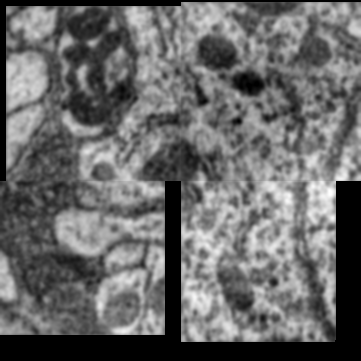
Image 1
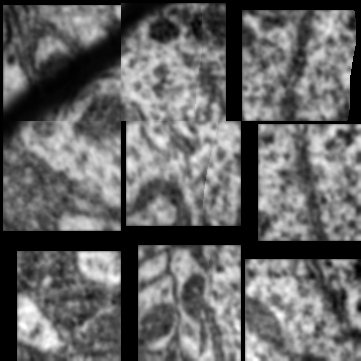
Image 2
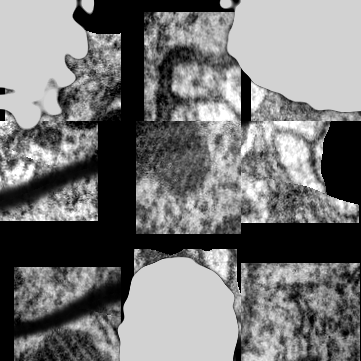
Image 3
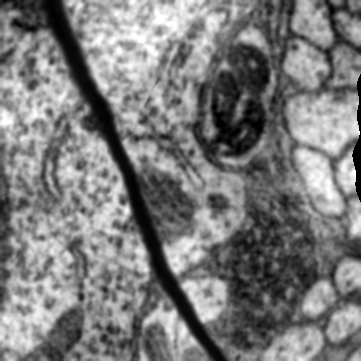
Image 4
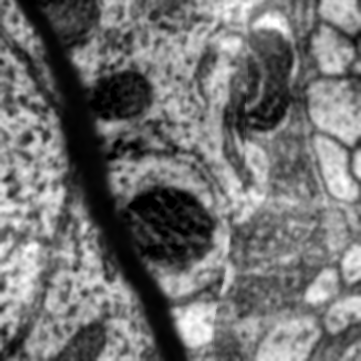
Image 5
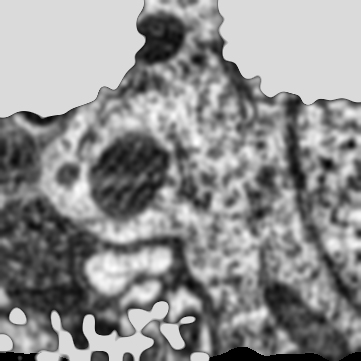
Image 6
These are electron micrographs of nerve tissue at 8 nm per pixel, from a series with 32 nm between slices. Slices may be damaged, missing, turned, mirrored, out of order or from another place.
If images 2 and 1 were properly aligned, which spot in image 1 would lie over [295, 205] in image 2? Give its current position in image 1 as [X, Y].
[283, 201]

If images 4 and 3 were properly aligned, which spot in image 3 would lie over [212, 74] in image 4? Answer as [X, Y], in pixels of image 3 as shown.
[105, 276]

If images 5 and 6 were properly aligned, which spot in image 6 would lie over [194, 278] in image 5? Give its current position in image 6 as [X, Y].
[109, 226]

